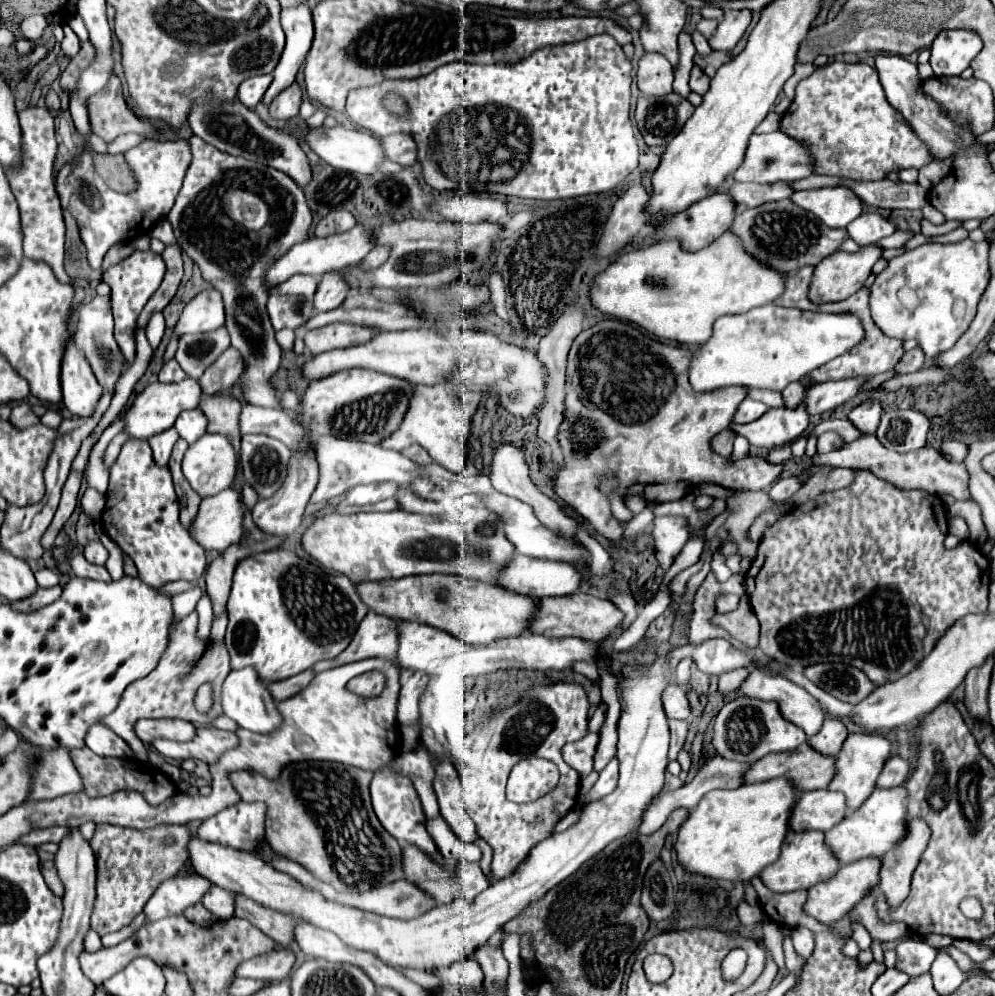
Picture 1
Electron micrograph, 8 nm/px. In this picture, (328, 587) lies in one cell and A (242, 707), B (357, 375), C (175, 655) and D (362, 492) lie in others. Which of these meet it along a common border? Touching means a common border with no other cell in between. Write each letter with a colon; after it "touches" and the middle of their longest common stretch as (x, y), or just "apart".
A: touches (254, 669)
B: apart
C: touches (228, 655)
D: apart

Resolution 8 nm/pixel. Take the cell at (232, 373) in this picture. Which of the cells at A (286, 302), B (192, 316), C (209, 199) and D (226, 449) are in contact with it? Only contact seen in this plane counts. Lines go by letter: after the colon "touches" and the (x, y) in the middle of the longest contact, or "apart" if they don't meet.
A: apart
B: apart
C: touches (242, 361)
D: apart

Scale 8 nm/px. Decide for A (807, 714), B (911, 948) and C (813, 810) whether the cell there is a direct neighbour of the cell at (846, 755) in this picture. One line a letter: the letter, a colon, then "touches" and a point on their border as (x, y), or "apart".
A: apart
B: apart
C: touches (843, 796)

